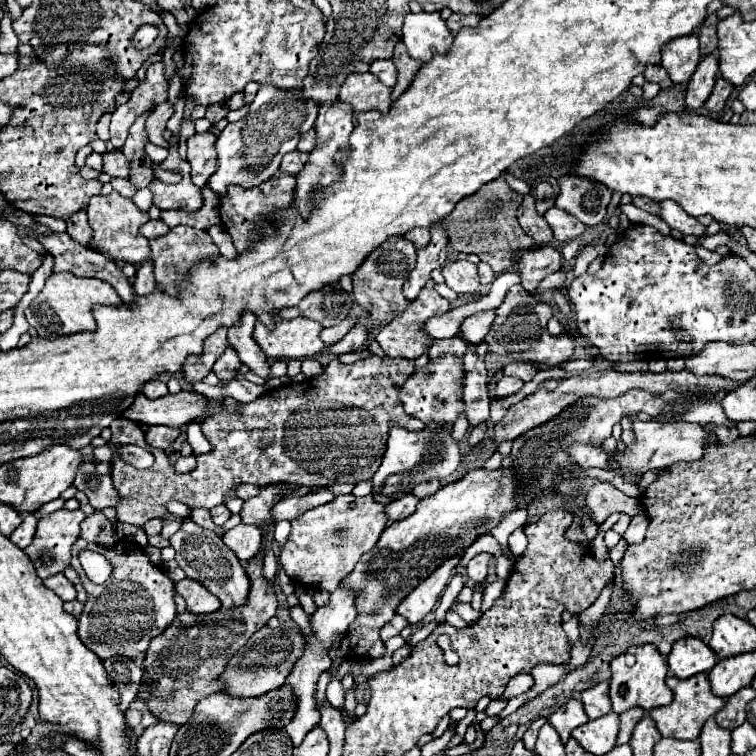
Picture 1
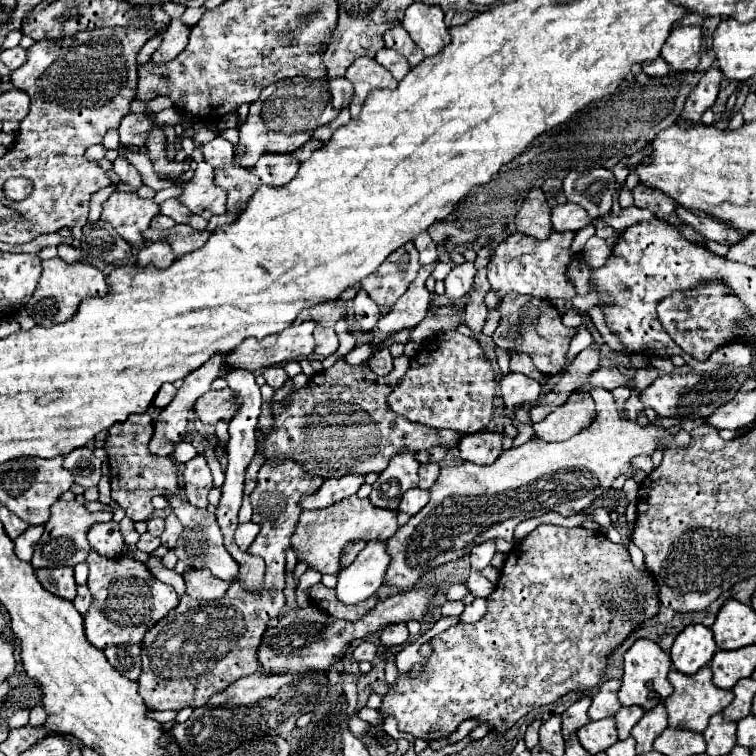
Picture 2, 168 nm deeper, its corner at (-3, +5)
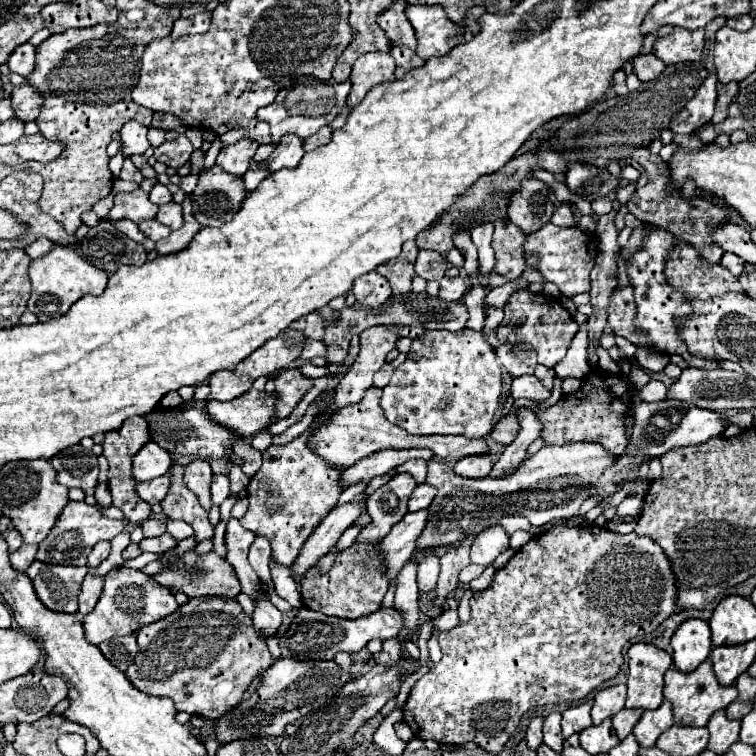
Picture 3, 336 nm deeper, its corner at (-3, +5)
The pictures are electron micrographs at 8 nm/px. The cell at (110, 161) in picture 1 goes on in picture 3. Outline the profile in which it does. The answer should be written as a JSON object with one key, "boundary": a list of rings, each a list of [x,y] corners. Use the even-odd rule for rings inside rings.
{"boundary":[[[127,158],[125,162],[123,162],[123,170],[121,170],[121,174],[119,174],[119,178],[121,180],[131,180],[131,182],[143,182],[143,174],[135,168],[135,164]]]}

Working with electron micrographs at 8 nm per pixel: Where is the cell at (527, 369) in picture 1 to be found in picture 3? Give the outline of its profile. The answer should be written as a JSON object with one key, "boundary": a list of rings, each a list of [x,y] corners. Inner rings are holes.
{"boundary":[[[499,344],[497,356],[513,378],[535,372],[535,364],[537,364],[535,350],[521,350],[521,348],[515,348],[513,344]]]}

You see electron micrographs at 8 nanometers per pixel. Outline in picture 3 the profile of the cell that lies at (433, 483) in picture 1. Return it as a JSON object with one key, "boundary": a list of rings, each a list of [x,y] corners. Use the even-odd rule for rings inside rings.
{"boundary":[[[411,460],[411,462],[405,462],[405,464],[397,466],[397,472],[407,472],[407,474],[411,474],[421,484],[421,482],[425,482],[427,460]]]}

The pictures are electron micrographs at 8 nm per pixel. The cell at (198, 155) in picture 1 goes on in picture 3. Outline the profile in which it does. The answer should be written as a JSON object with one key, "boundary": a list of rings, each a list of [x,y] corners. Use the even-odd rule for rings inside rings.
{"boundary":[[[239,140],[227,148],[223,148],[217,156],[217,164],[223,166],[227,172],[231,174],[237,174],[237,176],[243,176],[247,170],[249,170],[249,162],[253,160],[255,152],[259,148],[259,142],[253,142],[253,140]]]}

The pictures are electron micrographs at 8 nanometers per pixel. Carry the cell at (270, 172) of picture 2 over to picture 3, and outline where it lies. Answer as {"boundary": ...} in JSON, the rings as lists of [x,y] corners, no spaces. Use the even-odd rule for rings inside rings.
{"boundary":[[[283,134],[279,144],[275,146],[275,152],[265,160],[265,166],[271,172],[277,172],[281,168],[295,168],[303,154],[303,140],[295,134]]]}

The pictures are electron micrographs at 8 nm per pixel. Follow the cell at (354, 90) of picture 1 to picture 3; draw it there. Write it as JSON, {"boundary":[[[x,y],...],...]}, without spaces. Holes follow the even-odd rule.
{"boundary":[[[369,52],[363,54],[355,64],[351,72],[351,92],[347,96],[347,106],[355,108],[365,94],[381,84],[381,82],[393,82],[395,80],[395,60],[391,58],[389,52]]]}

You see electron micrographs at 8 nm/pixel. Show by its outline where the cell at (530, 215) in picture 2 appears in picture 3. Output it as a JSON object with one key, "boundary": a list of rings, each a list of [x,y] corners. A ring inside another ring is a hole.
{"boundary":[[[529,178],[521,182],[521,188],[511,196],[507,216],[525,234],[531,234],[551,220],[555,206],[549,198],[549,186],[541,180]]]}

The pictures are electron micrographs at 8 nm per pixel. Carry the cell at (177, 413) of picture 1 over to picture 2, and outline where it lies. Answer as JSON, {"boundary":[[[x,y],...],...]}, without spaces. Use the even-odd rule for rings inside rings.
{"boundary":[[[227,388],[209,390],[195,402],[193,410],[205,424],[217,424],[219,420],[229,420],[231,410],[235,410],[235,406],[231,406],[231,390]]]}

